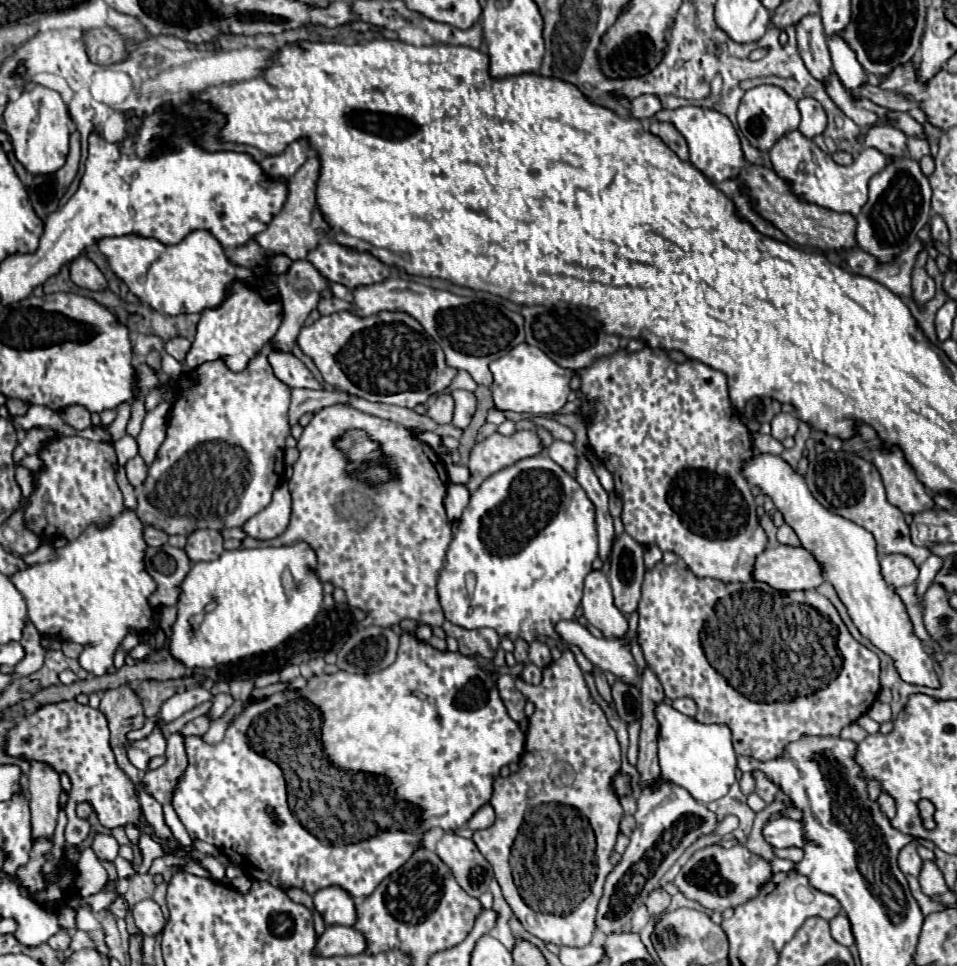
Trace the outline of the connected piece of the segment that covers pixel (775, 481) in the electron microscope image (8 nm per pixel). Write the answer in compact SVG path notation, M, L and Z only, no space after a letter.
M755 451L751 461L745 463L743 475L749 485L761 487L763 495L769 495L773 499L785 521L795 529L797 537L801 539L801 545L809 549L823 565L823 579L835 587L859 633L867 637L879 651L893 659L893 667L905 683L937 689L939 677L935 671L935 661L925 651L921 639L913 633L913 625L901 597L895 593L893 587L887 585L881 575L873 535L863 527L855 525L853 521L841 515L833 515L825 507L821 507L821 503L811 497L805 479L777 455L765 455Z

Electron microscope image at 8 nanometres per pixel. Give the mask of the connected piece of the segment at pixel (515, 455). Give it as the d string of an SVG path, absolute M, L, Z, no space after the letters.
M515 431L511 437L505 437L501 433L489 435L471 451L471 479L467 483L469 491L475 491L489 475L497 473L499 469L509 467L519 459L539 455L541 451L543 445L535 431Z

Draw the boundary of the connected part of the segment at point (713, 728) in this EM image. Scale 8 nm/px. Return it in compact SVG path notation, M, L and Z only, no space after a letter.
M661 703L657 707L659 721L659 765L661 775L671 783L687 789L697 801L709 803L727 795L729 787L735 783L737 771L737 755L731 743L731 729L721 723L703 725L693 717L687 717L673 709L671 705Z

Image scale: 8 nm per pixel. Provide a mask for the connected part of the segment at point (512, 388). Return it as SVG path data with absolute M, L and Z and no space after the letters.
M521 343L501 359L495 359L491 363L491 373L495 377L491 385L493 401L495 401L495 407L501 411L553 415L567 403L567 397L571 393L569 381L573 377L573 371L559 367L539 347L531 347L527 343Z

